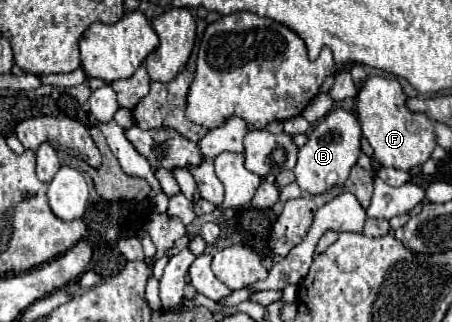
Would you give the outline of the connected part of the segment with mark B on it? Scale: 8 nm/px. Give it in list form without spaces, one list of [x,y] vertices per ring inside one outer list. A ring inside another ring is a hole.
[[[342,108],[330,110],[322,118],[322,122],[308,134],[308,142],[298,150],[298,162],[294,174],[300,190],[308,194],[322,194],[332,186],[342,186],[352,166],[358,162],[360,138],[362,138],[360,124],[352,112],[346,112]]]

